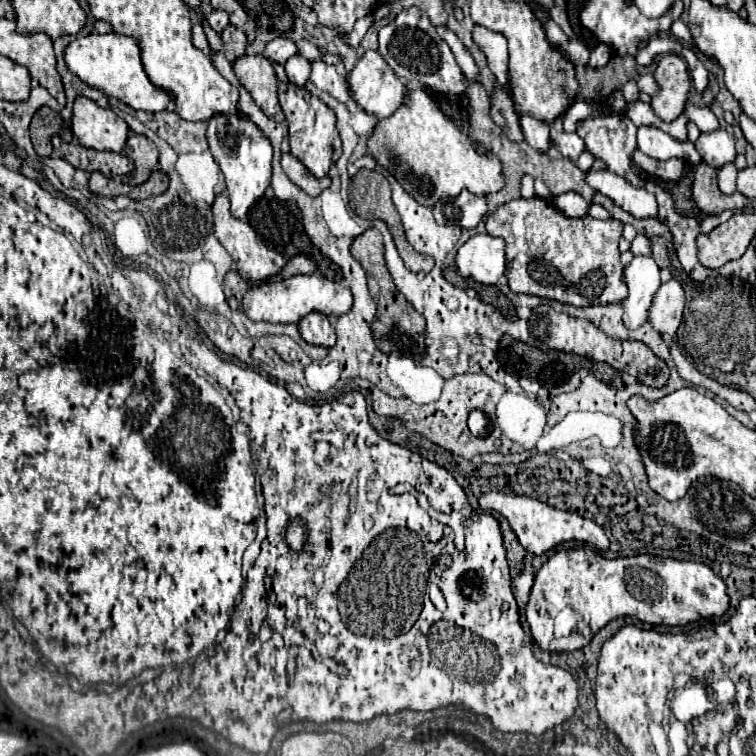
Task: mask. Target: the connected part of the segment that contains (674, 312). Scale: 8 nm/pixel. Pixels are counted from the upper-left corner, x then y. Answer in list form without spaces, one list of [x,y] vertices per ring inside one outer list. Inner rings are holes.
[[[672,278],[670,282],[662,284],[660,290],[656,292],[648,322],[662,336],[672,338],[676,336],[676,330],[682,322],[682,310],[684,310],[684,288],[676,278]]]

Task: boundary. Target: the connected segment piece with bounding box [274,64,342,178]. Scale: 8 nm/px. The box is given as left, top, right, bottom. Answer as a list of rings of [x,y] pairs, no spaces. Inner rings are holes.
[[[274,64],[274,68],[276,68],[276,76],[278,76],[278,98],[280,98],[282,110],[286,114],[288,126],[290,126],[290,152],[316,178],[324,178],[328,174],[330,166],[342,154],[342,140],[340,140],[340,134],[338,134],[338,128],[336,128],[336,114],[320,98],[312,96],[310,92],[304,94],[306,88],[290,84],[286,74],[284,74],[284,66],[282,64]]]

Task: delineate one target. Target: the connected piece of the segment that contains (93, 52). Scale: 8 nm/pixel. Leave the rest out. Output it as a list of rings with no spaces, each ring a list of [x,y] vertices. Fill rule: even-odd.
[[[116,32],[112,34],[88,34],[84,38],[76,38],[66,48],[66,66],[70,72],[74,72],[84,84],[92,88],[104,90],[108,96],[114,96],[128,104],[134,110],[144,112],[162,112],[170,102],[174,102],[172,94],[164,88],[156,86],[144,66],[142,66],[142,48],[140,42],[132,36],[120,36]]]

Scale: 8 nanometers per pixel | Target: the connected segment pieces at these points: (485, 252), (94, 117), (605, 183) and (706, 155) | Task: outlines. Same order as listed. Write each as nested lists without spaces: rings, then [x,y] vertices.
[[[474,234],[456,254],[458,272],[482,284],[496,284],[506,274],[504,240],[490,234]]]
[[[78,96],[74,102],[72,132],[78,144],[100,152],[122,152],[128,140],[128,124],[110,108],[100,108],[94,100]]]
[[[588,170],[584,172],[586,182],[614,200],[622,210],[630,212],[634,218],[654,218],[658,212],[656,198],[648,194],[644,188],[634,188],[632,184],[624,182],[624,178],[608,172],[608,170]]]
[[[718,128],[710,134],[700,134],[700,138],[694,142],[694,146],[700,152],[702,160],[712,168],[722,168],[724,164],[730,164],[736,158],[734,136],[722,128]]]

